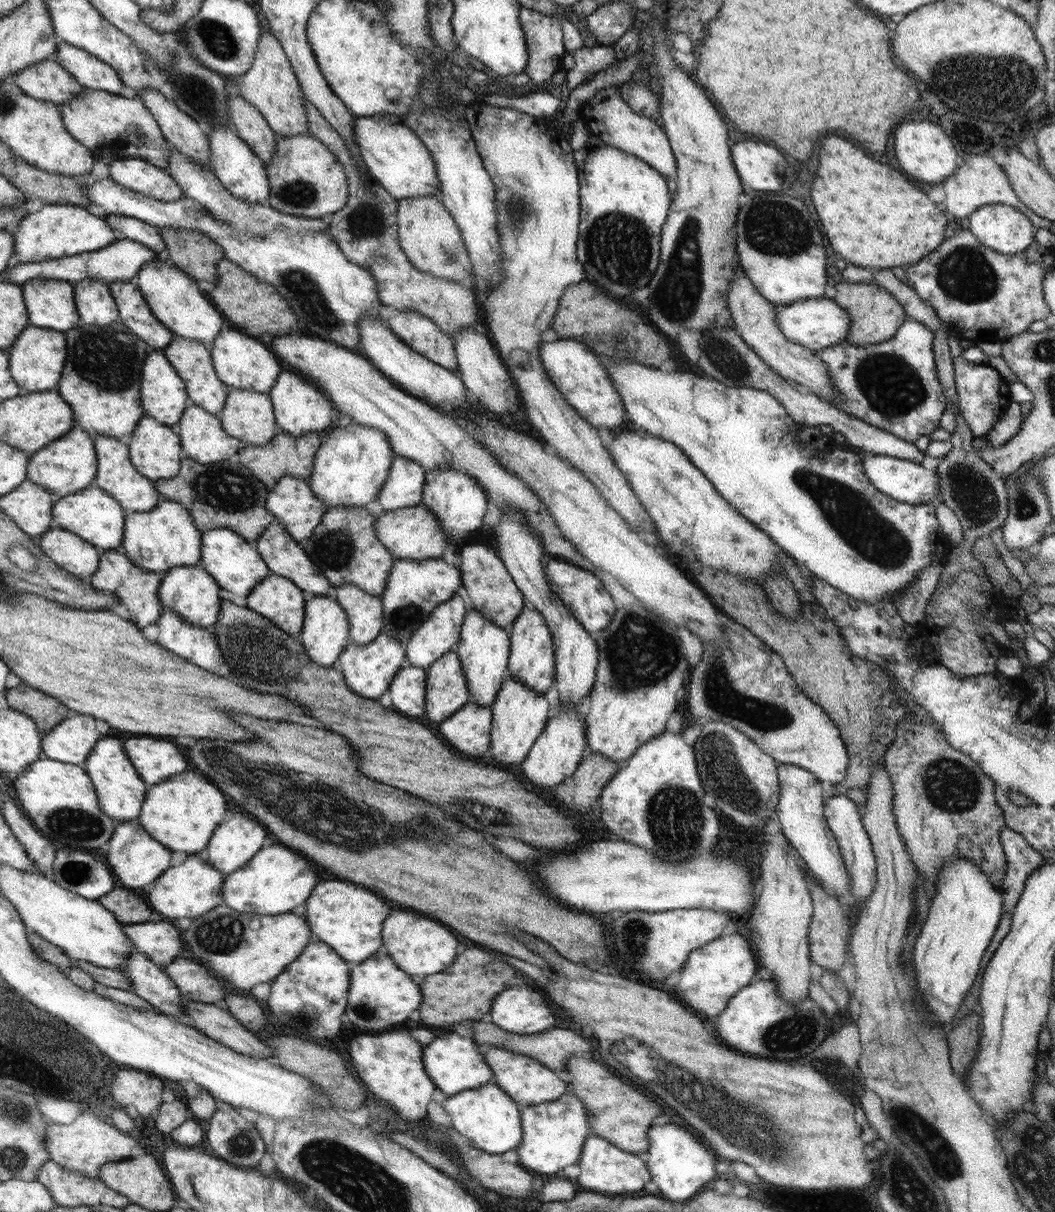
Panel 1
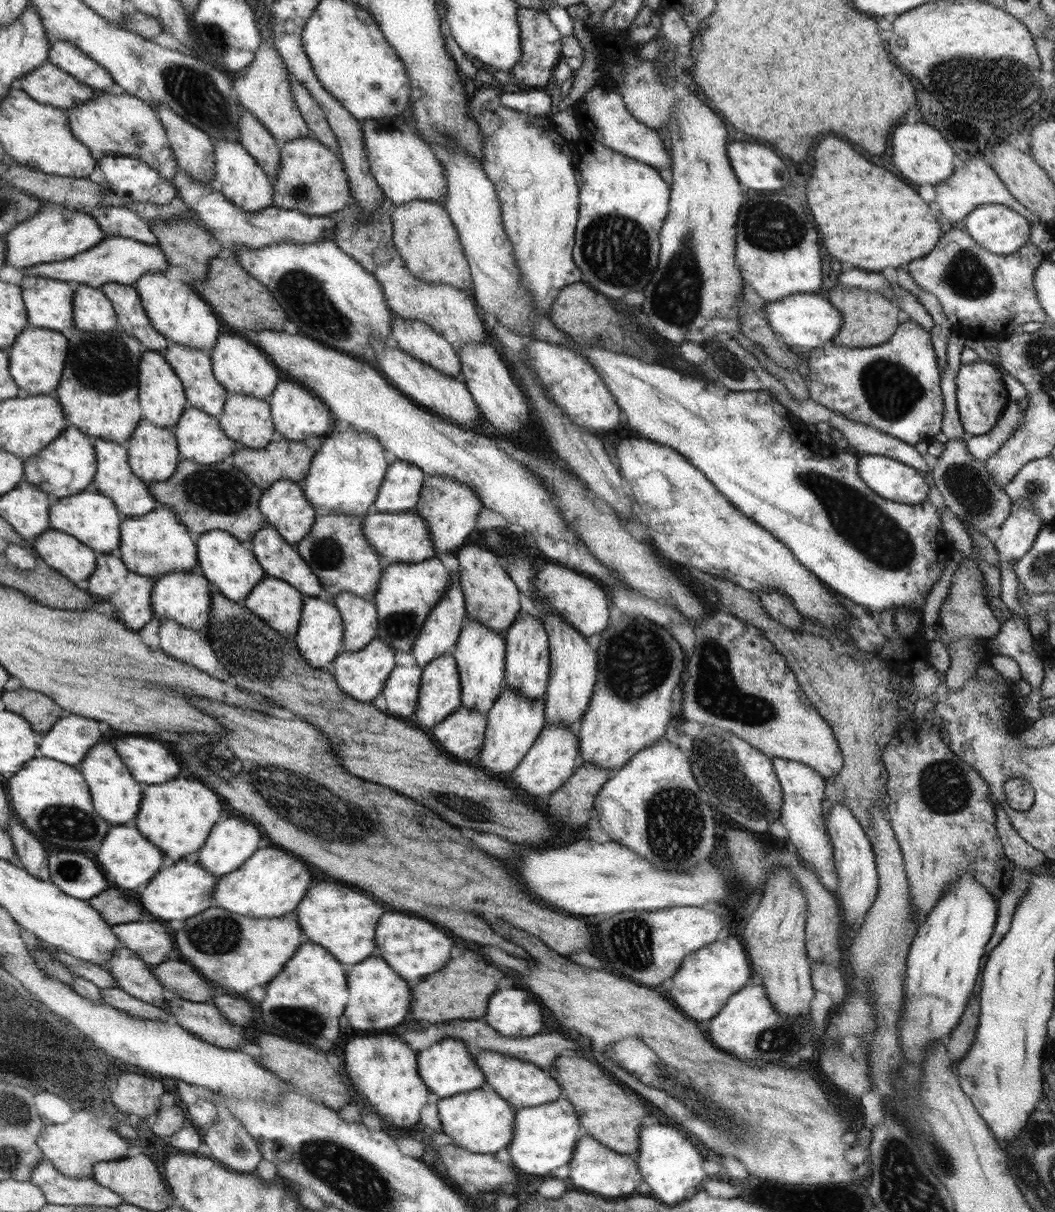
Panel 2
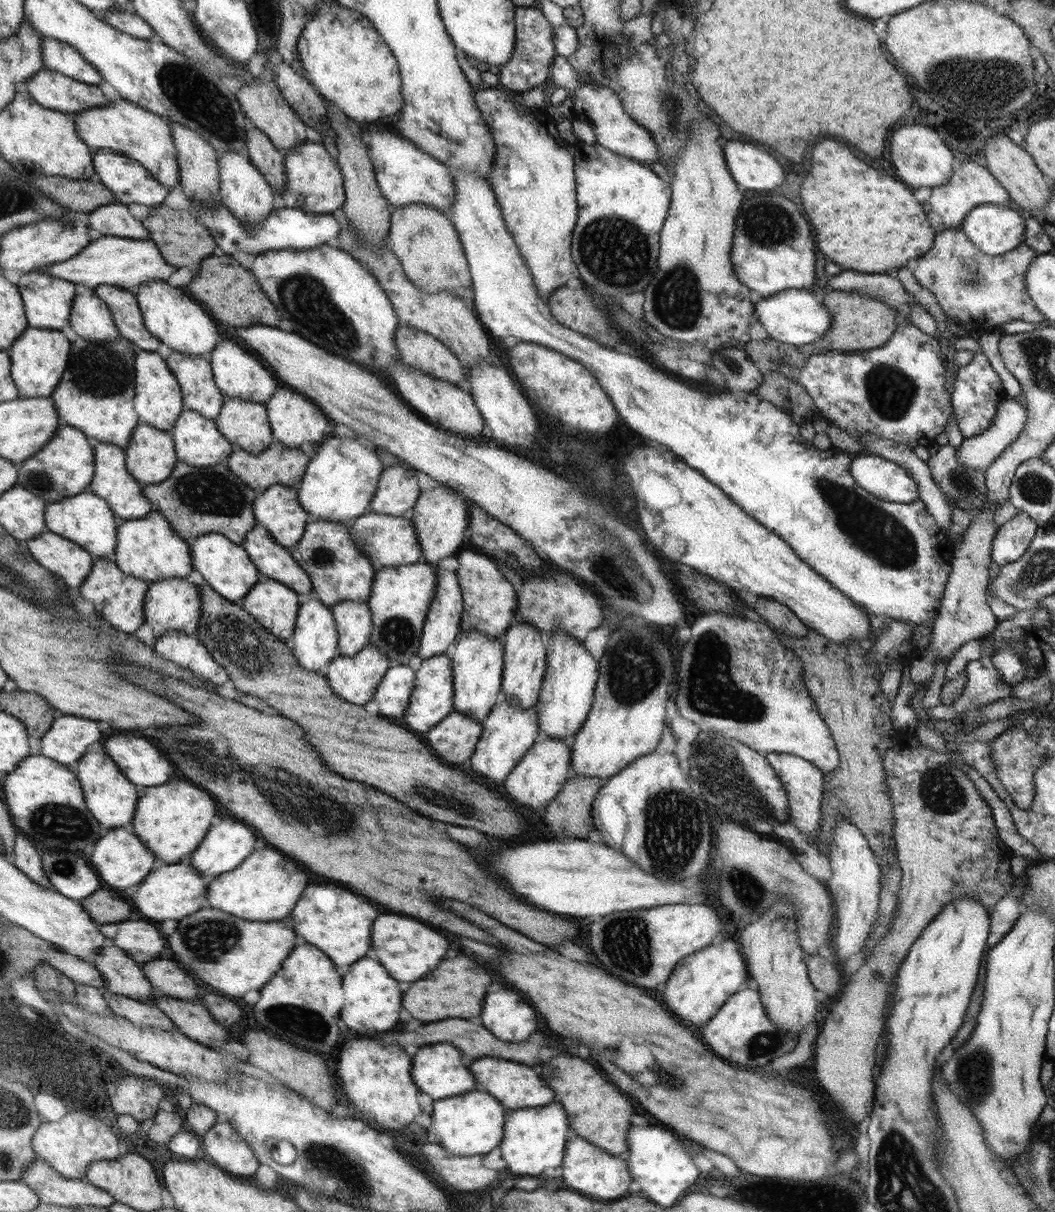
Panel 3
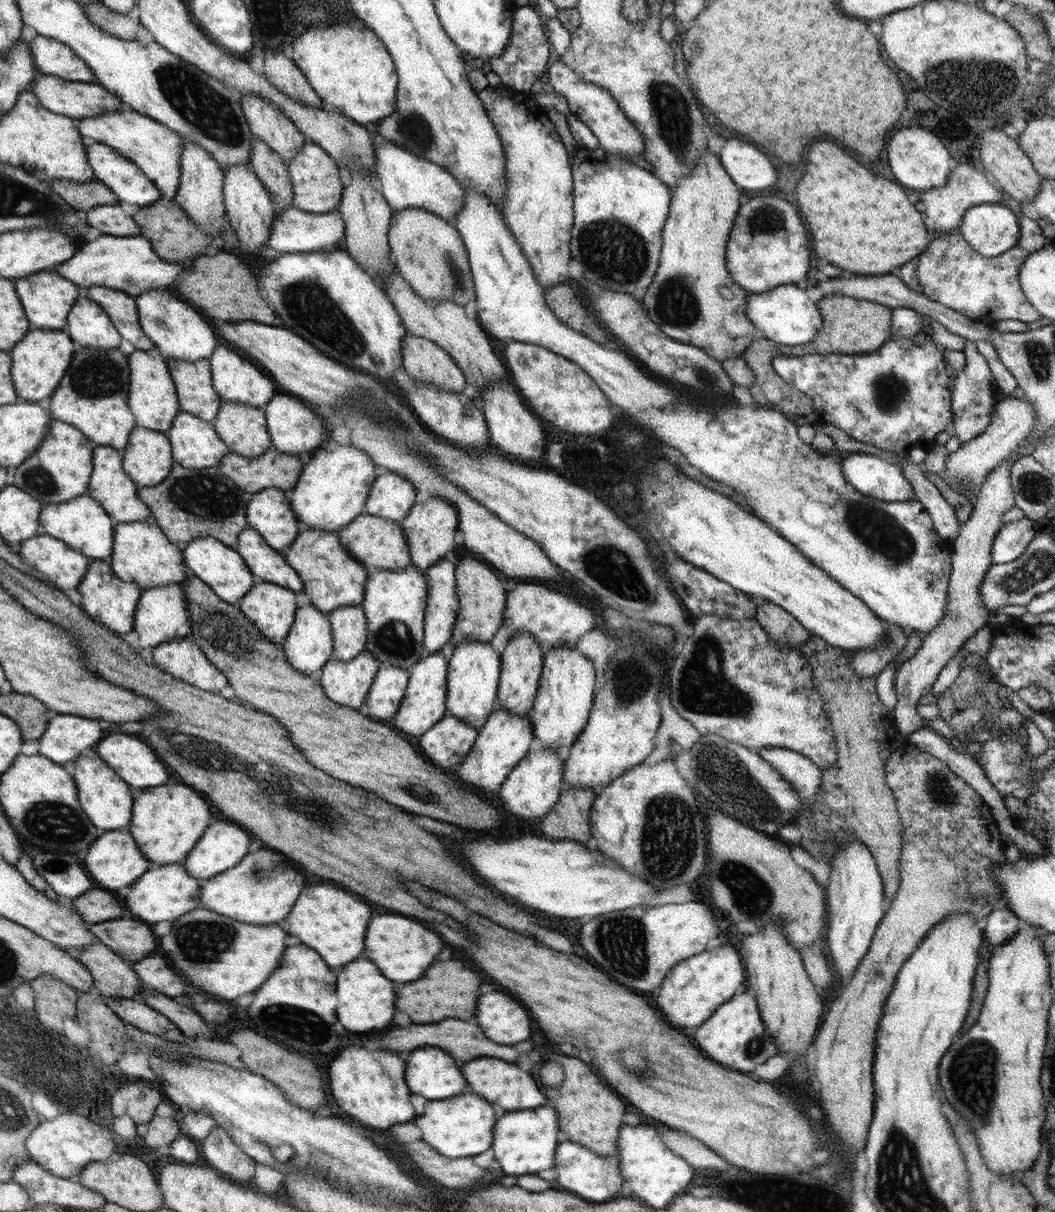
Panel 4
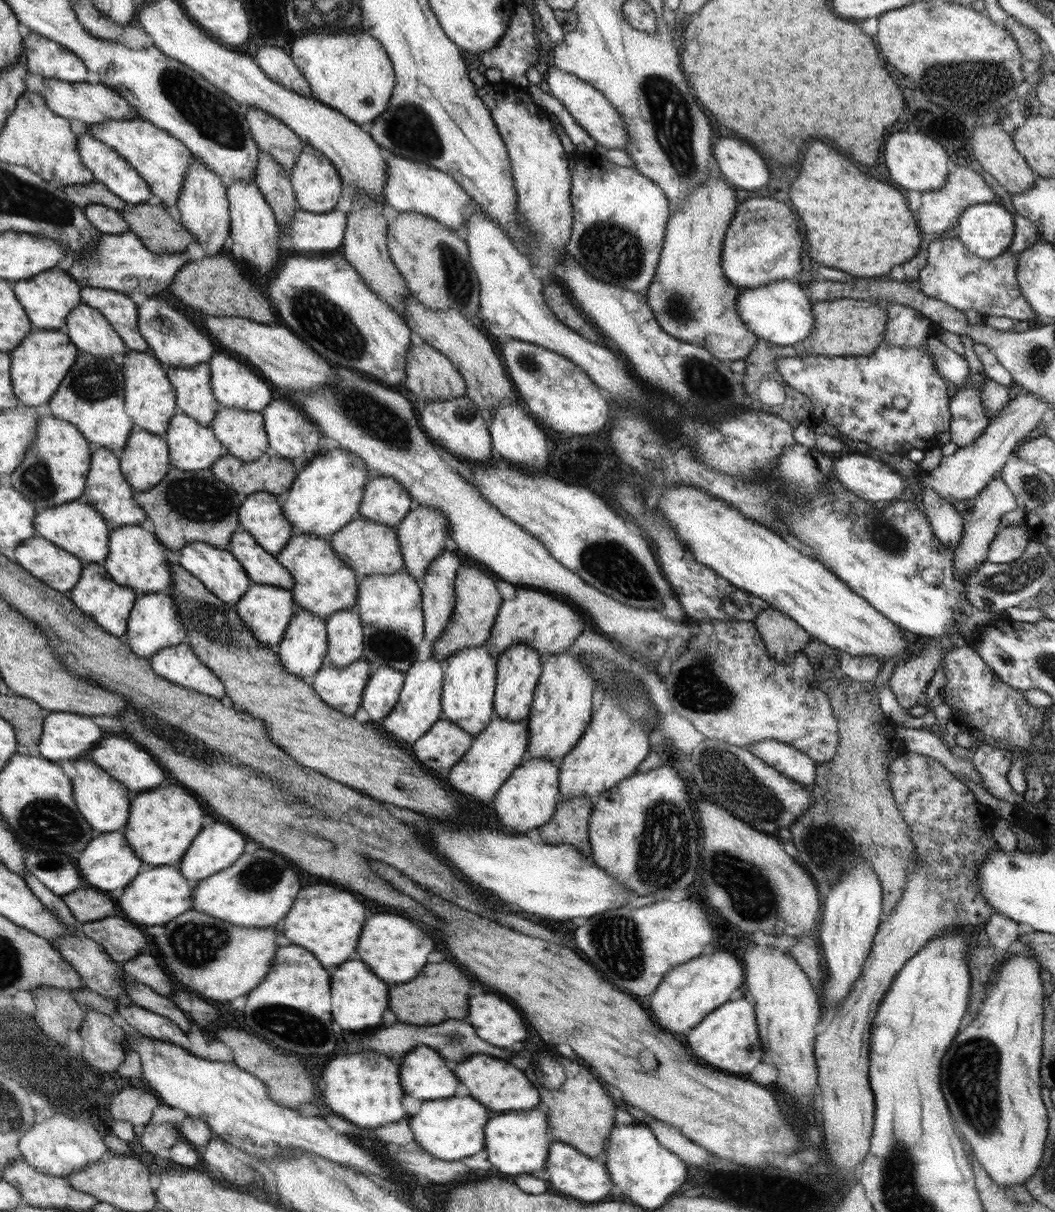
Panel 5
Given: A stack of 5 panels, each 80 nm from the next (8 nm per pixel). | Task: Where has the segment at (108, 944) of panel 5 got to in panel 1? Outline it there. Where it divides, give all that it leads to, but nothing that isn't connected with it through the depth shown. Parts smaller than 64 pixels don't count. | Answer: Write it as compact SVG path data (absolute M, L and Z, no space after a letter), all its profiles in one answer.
M168 920L124 925L123 933L127 934L136 951L145 954L157 965L170 964L176 956L182 956L186 950L183 938L180 938L180 932L174 928L173 924L168 924Z

